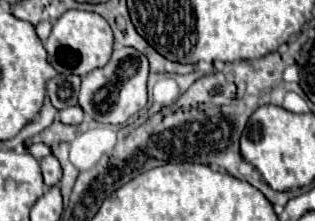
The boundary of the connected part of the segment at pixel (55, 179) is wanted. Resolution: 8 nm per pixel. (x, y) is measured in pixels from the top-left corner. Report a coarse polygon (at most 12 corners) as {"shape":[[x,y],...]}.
{"shape":[[50,154],[40,160],[44,184],[56,186],[62,178],[60,162]]}

